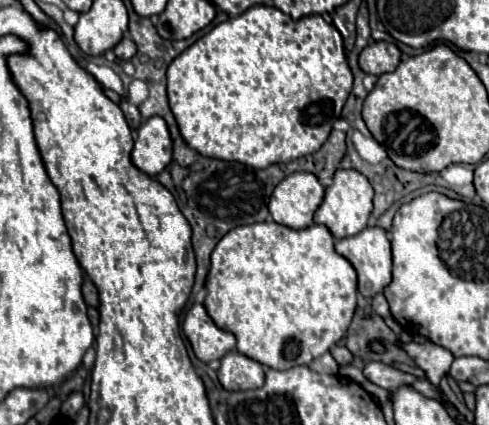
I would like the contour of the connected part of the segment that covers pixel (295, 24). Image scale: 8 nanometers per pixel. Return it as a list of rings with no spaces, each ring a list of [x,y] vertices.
[[[256,5],[256,7],[250,7],[248,11],[244,11],[242,15],[232,17],[232,19],[216,25],[212,31],[208,31],[202,39],[198,39],[194,45],[190,45],[186,51],[182,51],[168,65],[168,101],[170,101],[172,113],[178,121],[178,127],[180,127],[184,141],[188,141],[188,145],[192,145],[192,149],[196,149],[198,153],[202,153],[206,157],[224,159],[224,161],[238,161],[238,163],[244,163],[244,165],[254,167],[254,169],[264,169],[268,165],[290,163],[298,157],[304,157],[304,155],[318,151],[324,145],[324,141],[328,139],[328,135],[332,131],[332,123],[342,113],[342,107],[344,107],[348,93],[352,89],[352,81],[354,81],[354,75],[352,75],[348,61],[346,61],[346,55],[344,55],[342,35],[338,33],[338,29],[333,24],[326,23],[322,19],[322,15],[308,15],[308,17],[294,21],[276,7]]]

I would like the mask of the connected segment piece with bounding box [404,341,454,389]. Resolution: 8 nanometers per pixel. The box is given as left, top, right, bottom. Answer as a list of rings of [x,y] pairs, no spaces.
[[[404,343],[404,349],[408,351],[408,355],[416,361],[416,365],[426,373],[426,379],[436,387],[440,389],[440,379],[448,373],[452,361],[454,361],[454,355],[436,345],[436,343]]]

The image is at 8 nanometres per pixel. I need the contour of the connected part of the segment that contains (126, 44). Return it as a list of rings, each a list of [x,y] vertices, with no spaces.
[[[126,35],[126,37],[114,47],[114,53],[116,53],[116,57],[118,57],[120,61],[130,61],[130,59],[136,55],[136,45],[134,45],[134,41]]]

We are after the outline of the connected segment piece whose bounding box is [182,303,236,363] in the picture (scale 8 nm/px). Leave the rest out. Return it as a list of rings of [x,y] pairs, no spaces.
[[[194,303],[188,309],[182,329],[192,345],[194,355],[204,363],[220,359],[236,345],[236,337],[224,329],[218,329],[202,303]]]

